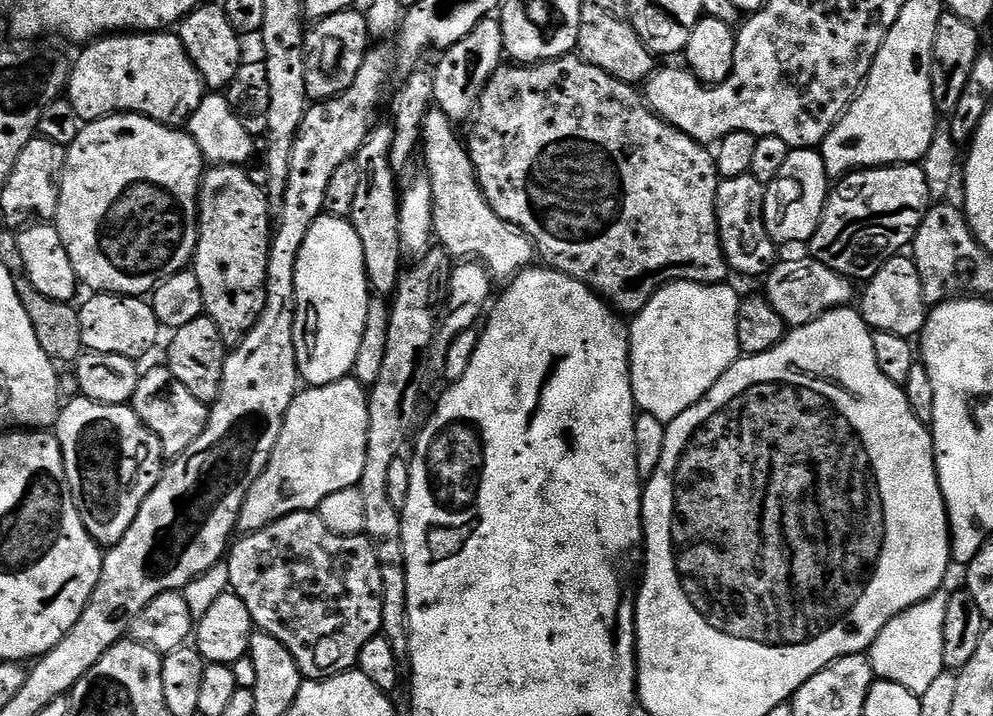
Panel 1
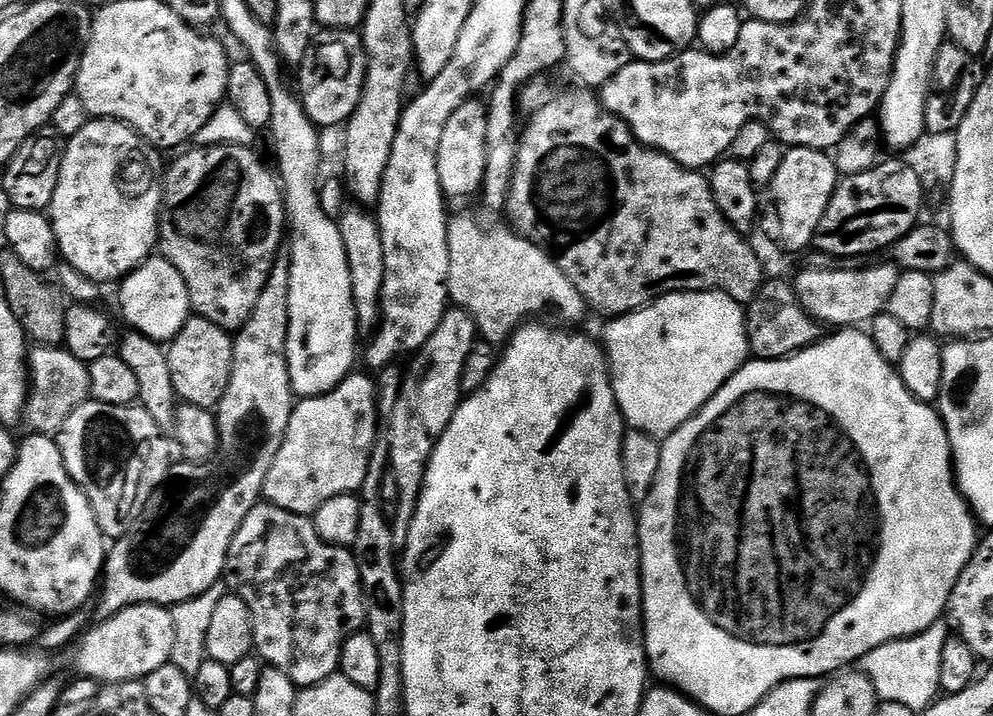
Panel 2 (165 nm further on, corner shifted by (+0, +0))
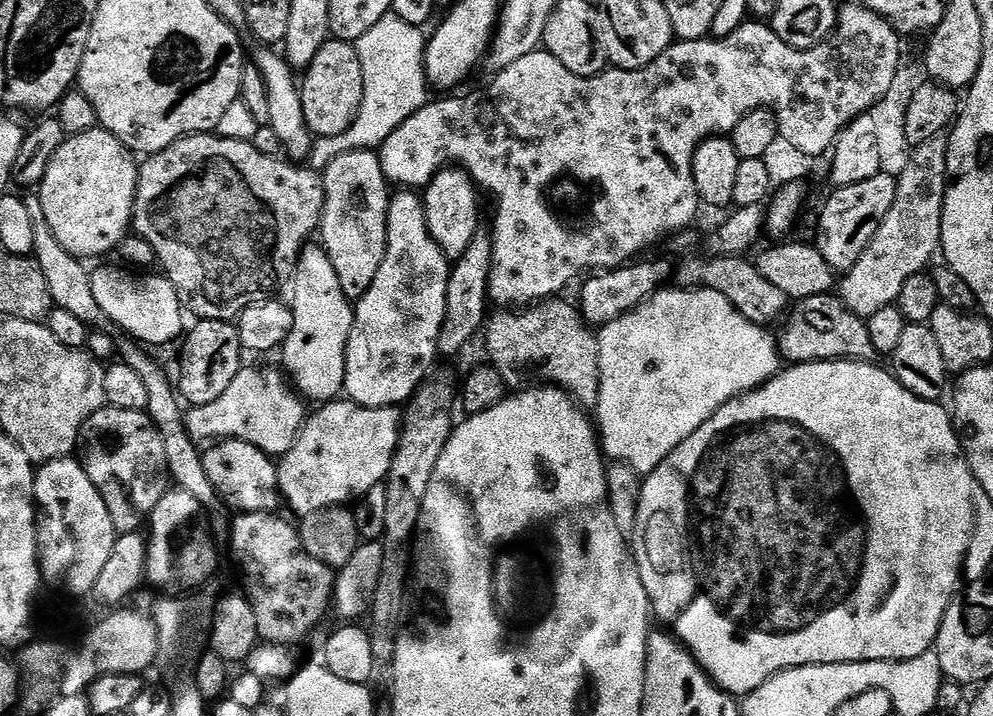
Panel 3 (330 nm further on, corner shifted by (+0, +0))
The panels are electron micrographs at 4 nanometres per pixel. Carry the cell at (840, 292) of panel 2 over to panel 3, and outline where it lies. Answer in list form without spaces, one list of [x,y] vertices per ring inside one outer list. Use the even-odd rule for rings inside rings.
[[[937,138],[919,145],[915,149],[912,161],[904,168],[904,173],[899,173],[896,181],[896,201],[890,210],[888,217],[882,222],[878,234],[870,242],[870,246],[858,258],[856,265],[843,273],[838,284],[838,295],[845,306],[854,314],[862,317],[878,314],[878,310],[891,308],[899,301],[902,294],[902,286],[906,281],[921,275],[924,268],[932,260],[932,255],[941,251],[940,235],[942,234],[942,214],[944,213],[944,199],[948,193],[950,173],[948,171],[948,140]]]

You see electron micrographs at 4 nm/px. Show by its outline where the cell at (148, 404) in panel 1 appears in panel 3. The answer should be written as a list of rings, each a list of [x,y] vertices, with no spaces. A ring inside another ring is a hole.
[[[222,440],[213,443],[209,448],[212,449],[204,452],[206,474],[229,509],[240,514],[281,511],[280,469],[273,457],[258,450],[258,446],[241,440]]]

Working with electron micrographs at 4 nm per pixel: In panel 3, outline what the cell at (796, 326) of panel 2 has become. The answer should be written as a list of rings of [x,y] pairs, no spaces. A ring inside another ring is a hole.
[[[839,295],[806,297],[791,305],[778,332],[778,347],[789,365],[817,364],[823,360],[871,361],[877,355],[868,321],[847,308]]]

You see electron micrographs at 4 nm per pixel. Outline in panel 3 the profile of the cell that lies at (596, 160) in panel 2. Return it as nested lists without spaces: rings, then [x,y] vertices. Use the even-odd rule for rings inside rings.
[[[709,255],[709,260],[704,256],[692,256],[684,265],[677,267],[674,280],[677,285],[685,288],[713,288],[718,290],[732,305],[750,322],[765,326],[779,325],[785,319],[790,308],[789,296],[778,290],[772,282],[760,272],[755,263],[748,261],[747,255],[721,256]]]

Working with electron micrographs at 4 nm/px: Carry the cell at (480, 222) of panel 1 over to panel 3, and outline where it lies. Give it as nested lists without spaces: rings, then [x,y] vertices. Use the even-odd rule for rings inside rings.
[[[553,298],[523,310],[497,312],[493,320],[491,317],[487,321],[482,340],[488,343],[487,359],[506,378],[509,389],[551,382],[564,389],[581,408],[595,409],[600,400],[600,342],[575,303]]]

